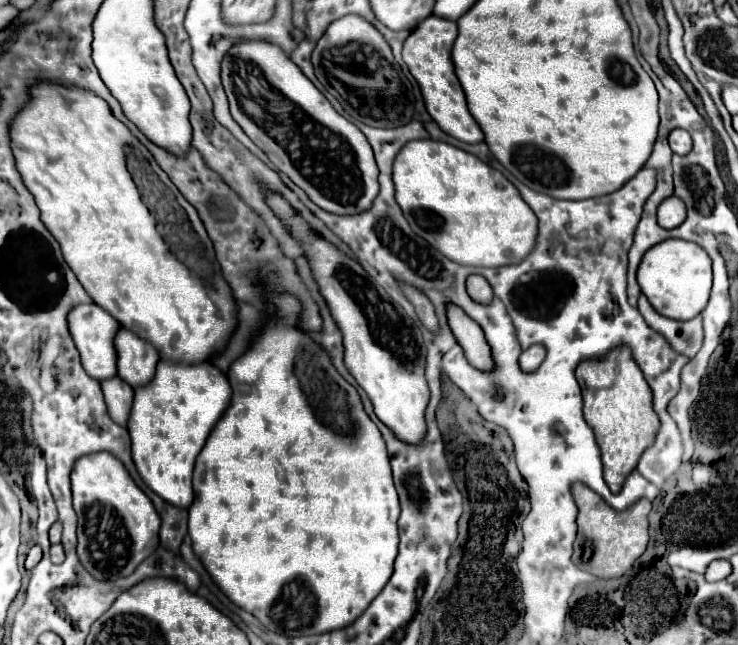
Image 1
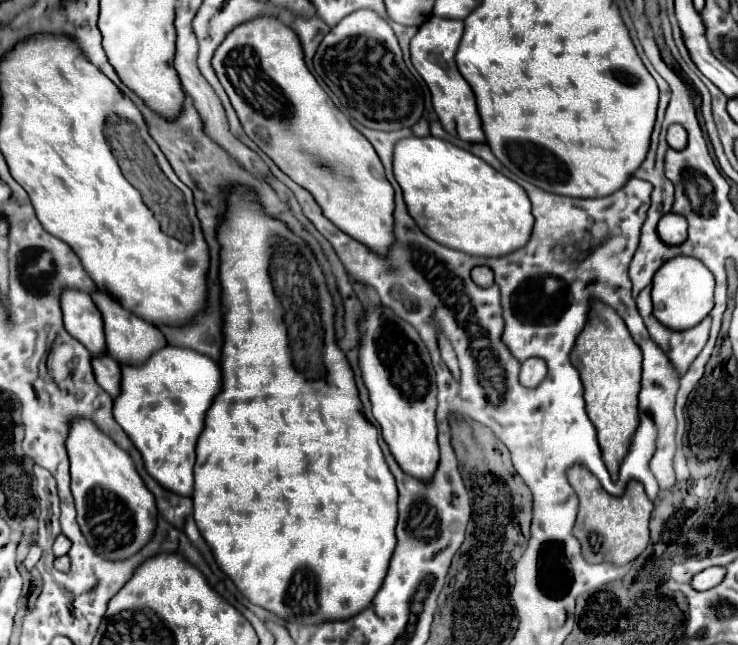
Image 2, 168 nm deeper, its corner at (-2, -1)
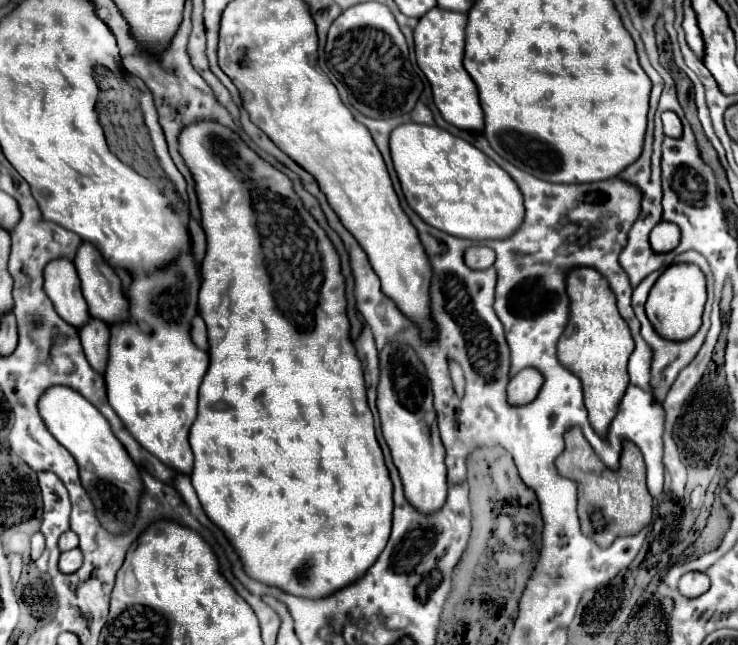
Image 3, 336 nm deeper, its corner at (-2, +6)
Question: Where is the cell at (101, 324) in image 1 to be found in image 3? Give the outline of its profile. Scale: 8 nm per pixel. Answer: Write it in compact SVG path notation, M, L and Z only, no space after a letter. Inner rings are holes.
M56 258L44 268L44 292L54 304L54 310L62 320L80 328L88 318L86 300L80 292L80 280L72 260Z

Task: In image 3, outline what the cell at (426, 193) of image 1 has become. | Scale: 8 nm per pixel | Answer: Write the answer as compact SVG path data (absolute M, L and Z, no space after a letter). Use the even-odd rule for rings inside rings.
M406 122L392 130L390 152L406 202L426 224L468 240L500 240L520 226L524 202L516 182L466 140L438 126Z

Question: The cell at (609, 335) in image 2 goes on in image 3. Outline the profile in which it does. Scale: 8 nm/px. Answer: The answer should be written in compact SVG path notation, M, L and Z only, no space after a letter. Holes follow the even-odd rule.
M588 266L568 270L566 292L570 298L570 318L558 340L558 360L580 378L590 424L596 432L606 434L628 386L626 364L634 342L626 322L618 314L614 292L598 270Z

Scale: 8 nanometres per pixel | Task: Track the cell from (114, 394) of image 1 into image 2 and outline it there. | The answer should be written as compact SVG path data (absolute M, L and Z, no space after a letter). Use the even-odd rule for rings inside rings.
M104 355L100 359L92 359L92 367L94 367L94 375L96 375L98 385L110 397L120 395L120 375L122 375L122 367L110 355Z

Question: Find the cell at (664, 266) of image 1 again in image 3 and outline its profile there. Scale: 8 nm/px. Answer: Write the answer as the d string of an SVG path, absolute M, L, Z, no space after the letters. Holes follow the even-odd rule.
M672 264L662 272L658 282L650 290L646 302L646 316L662 338L682 342L698 332L702 324L704 304L706 304L706 278L702 270L696 268L696 264Z

